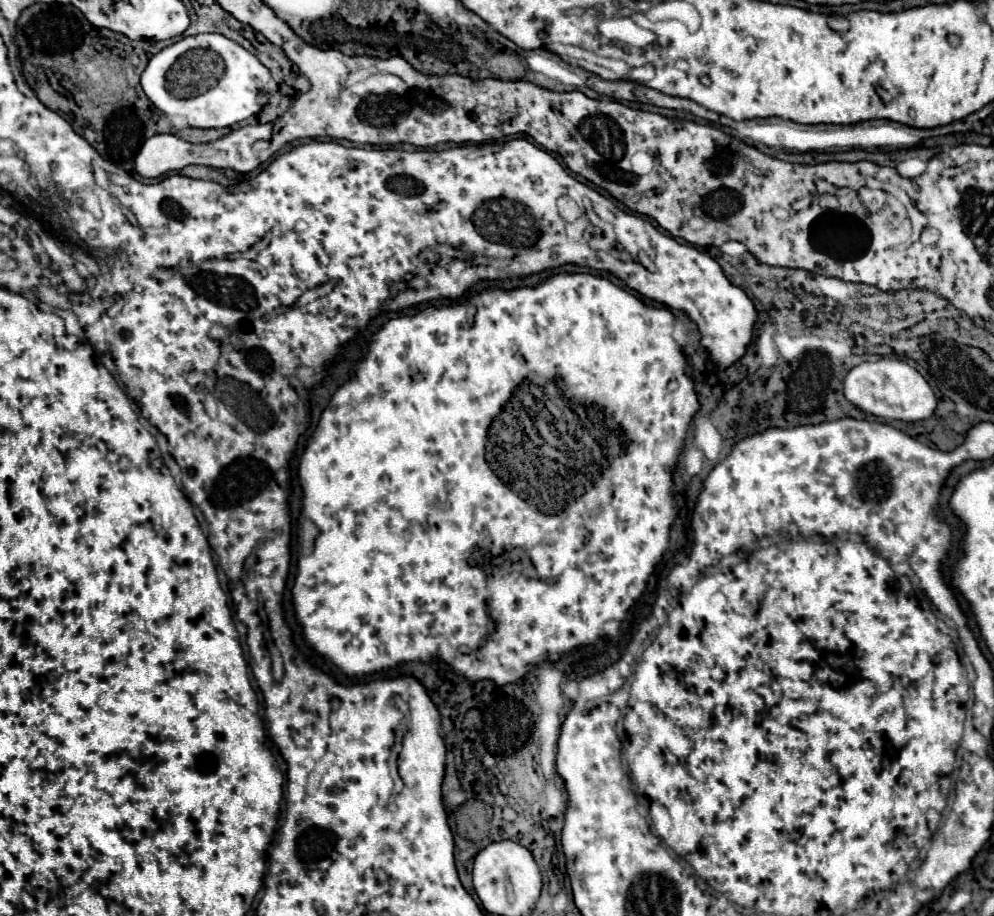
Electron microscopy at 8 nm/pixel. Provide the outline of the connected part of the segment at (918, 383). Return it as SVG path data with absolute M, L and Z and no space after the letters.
M880 359L856 365L844 379L844 395L858 409L886 419L922 421L932 417L936 409L936 395L928 381L900 359Z

